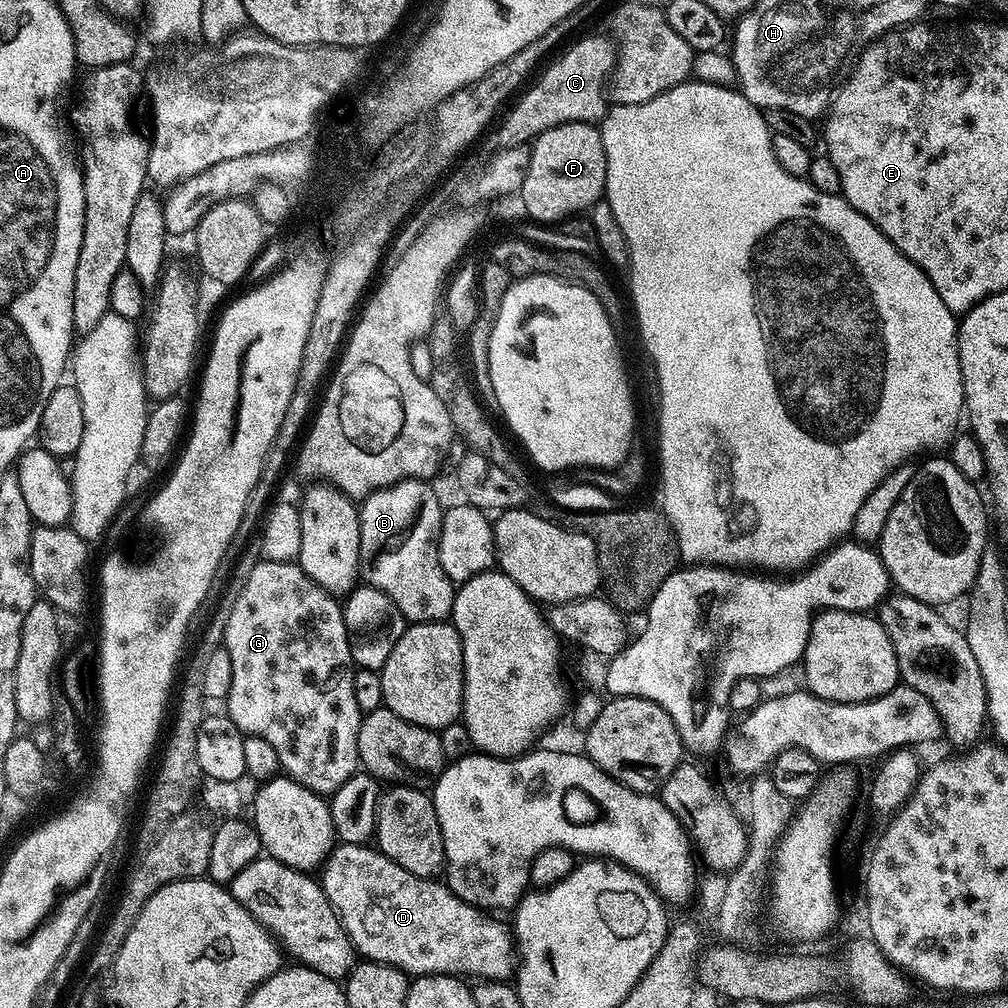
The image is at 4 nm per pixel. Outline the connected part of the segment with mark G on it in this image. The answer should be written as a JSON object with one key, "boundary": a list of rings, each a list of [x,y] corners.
{"boundary":[[[261,559],[248,572],[248,577],[244,580],[244,585],[240,588],[240,593],[236,596],[236,601],[232,604],[232,609],[228,612],[228,621],[224,624],[224,640],[222,646],[230,654],[230,666],[234,666],[234,679],[230,681],[230,694],[226,701],[226,714],[238,726],[238,730],[245,736],[257,736],[266,738],[270,746],[278,754],[278,762],[281,769],[286,773],[289,780],[296,780],[302,786],[309,788],[311,792],[316,792],[325,798],[331,797],[344,782],[354,775],[360,768],[358,758],[358,730],[362,713],[358,706],[358,701],[354,699],[354,674],[356,668],[352,663],[352,651],[348,641],[348,631],[344,621],[344,609],[338,603],[337,597],[327,592],[324,588],[319,588],[317,584],[309,578],[300,568],[299,563],[286,561],[268,561]]]}

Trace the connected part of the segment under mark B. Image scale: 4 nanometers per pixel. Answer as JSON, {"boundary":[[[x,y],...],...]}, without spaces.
{"boundary":[[[400,480],[365,496],[359,505],[359,575],[367,587],[386,593],[405,621],[414,624],[447,621],[457,590],[438,558],[436,542],[445,509],[440,508],[440,500],[430,485],[423,480]]]}

